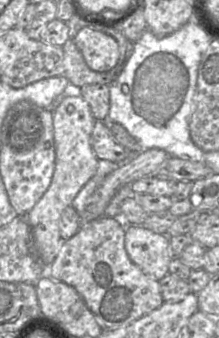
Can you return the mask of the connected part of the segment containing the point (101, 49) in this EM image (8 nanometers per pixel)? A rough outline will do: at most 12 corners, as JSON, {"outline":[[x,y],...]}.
{"outline":[[82,28],[73,38],[96,72],[113,69],[120,58],[111,35]]}

